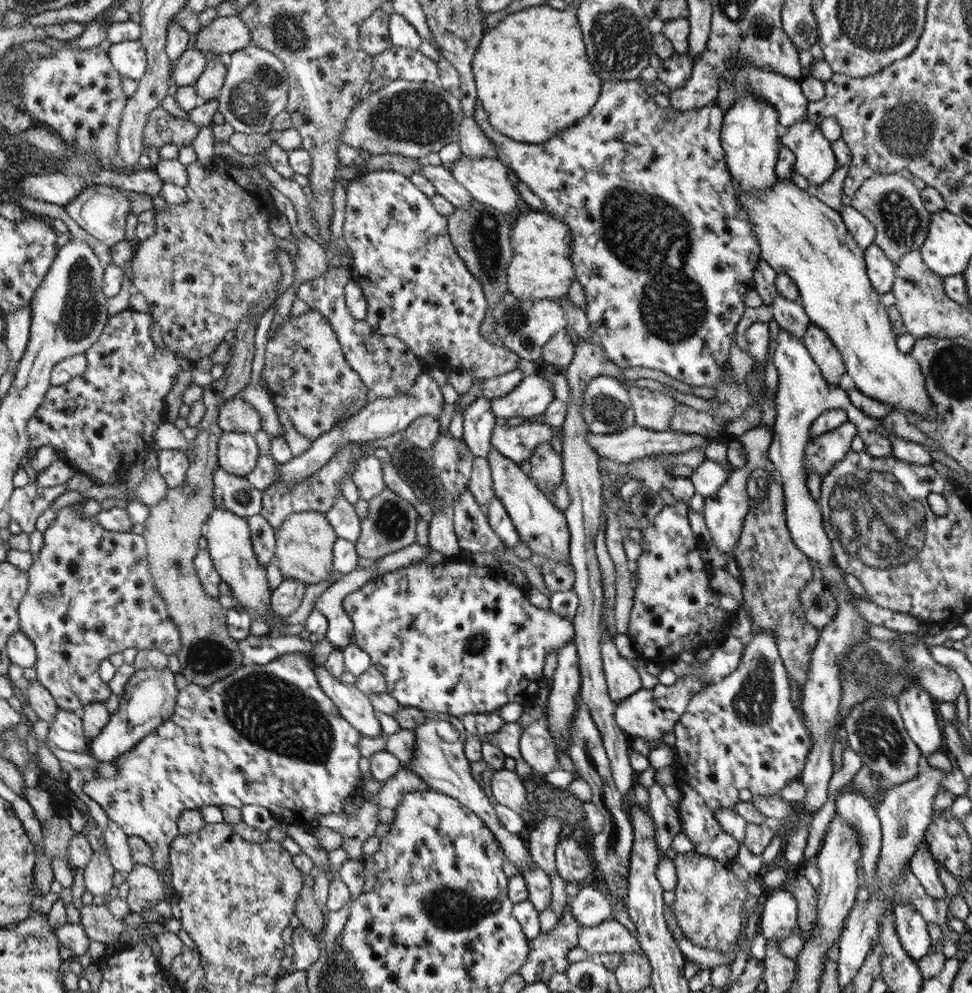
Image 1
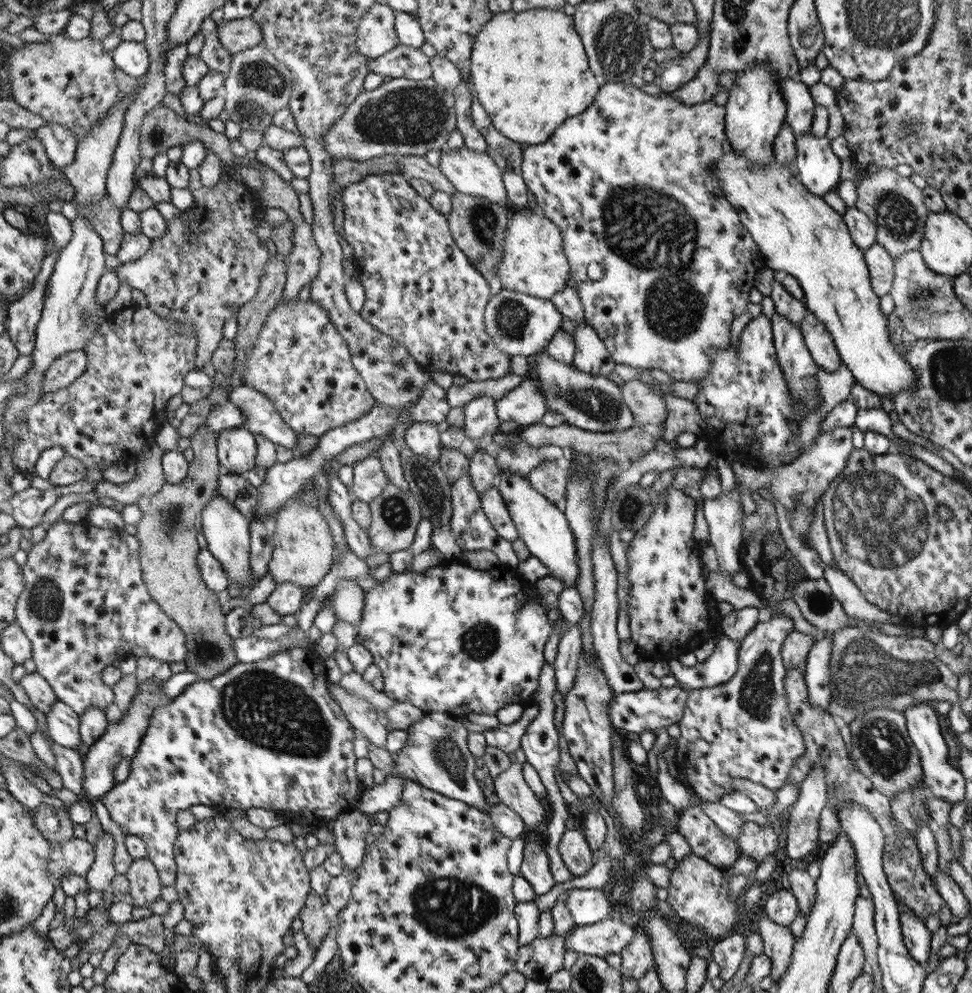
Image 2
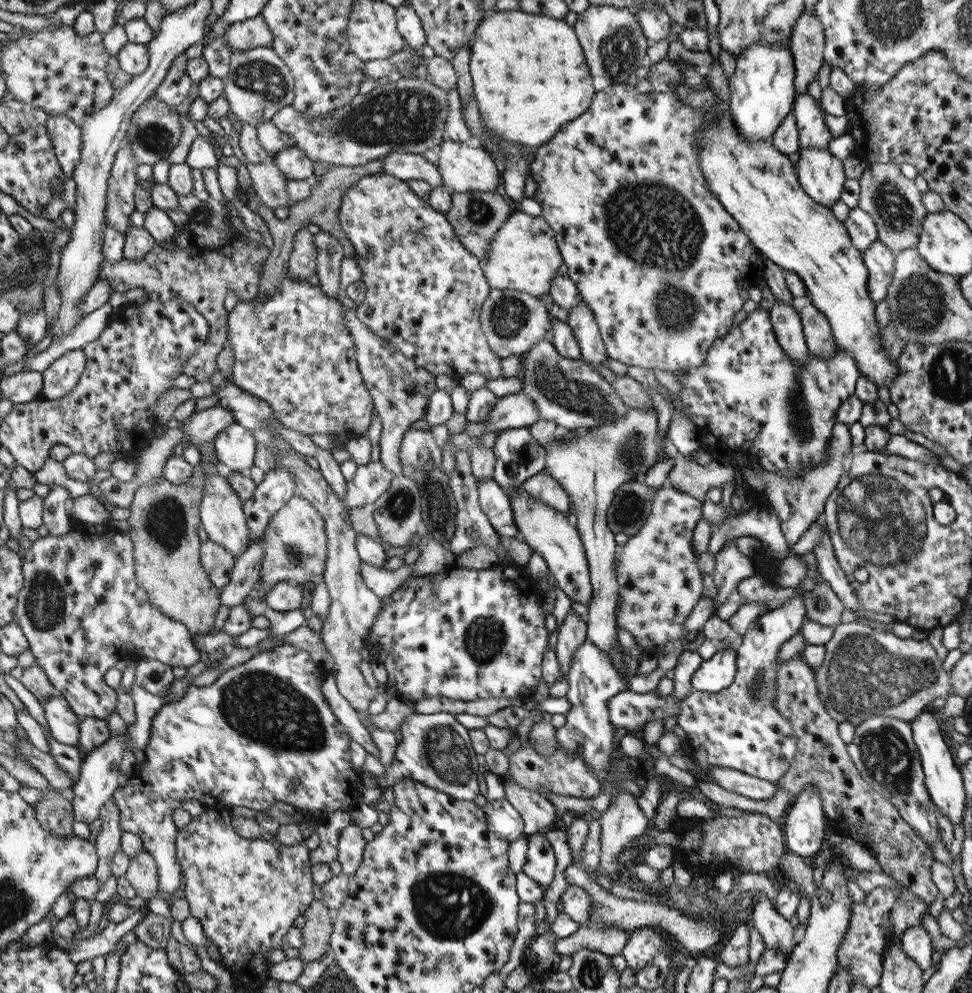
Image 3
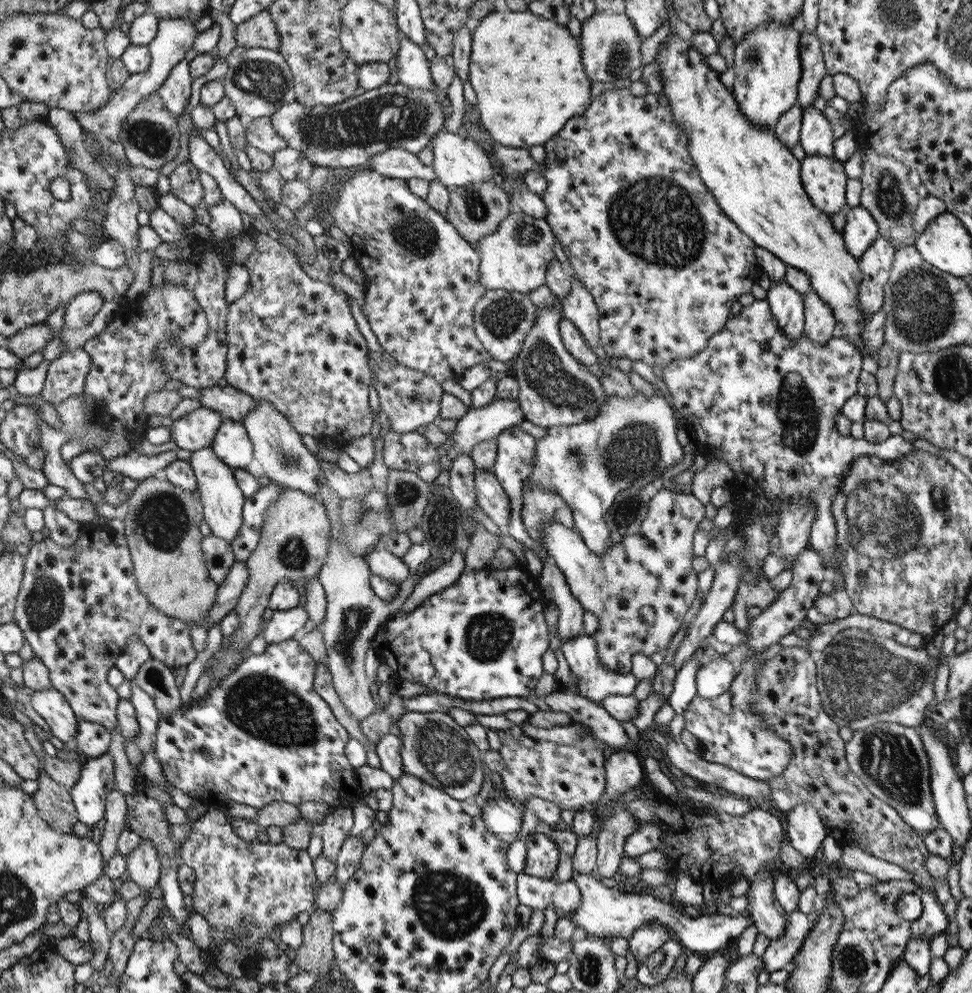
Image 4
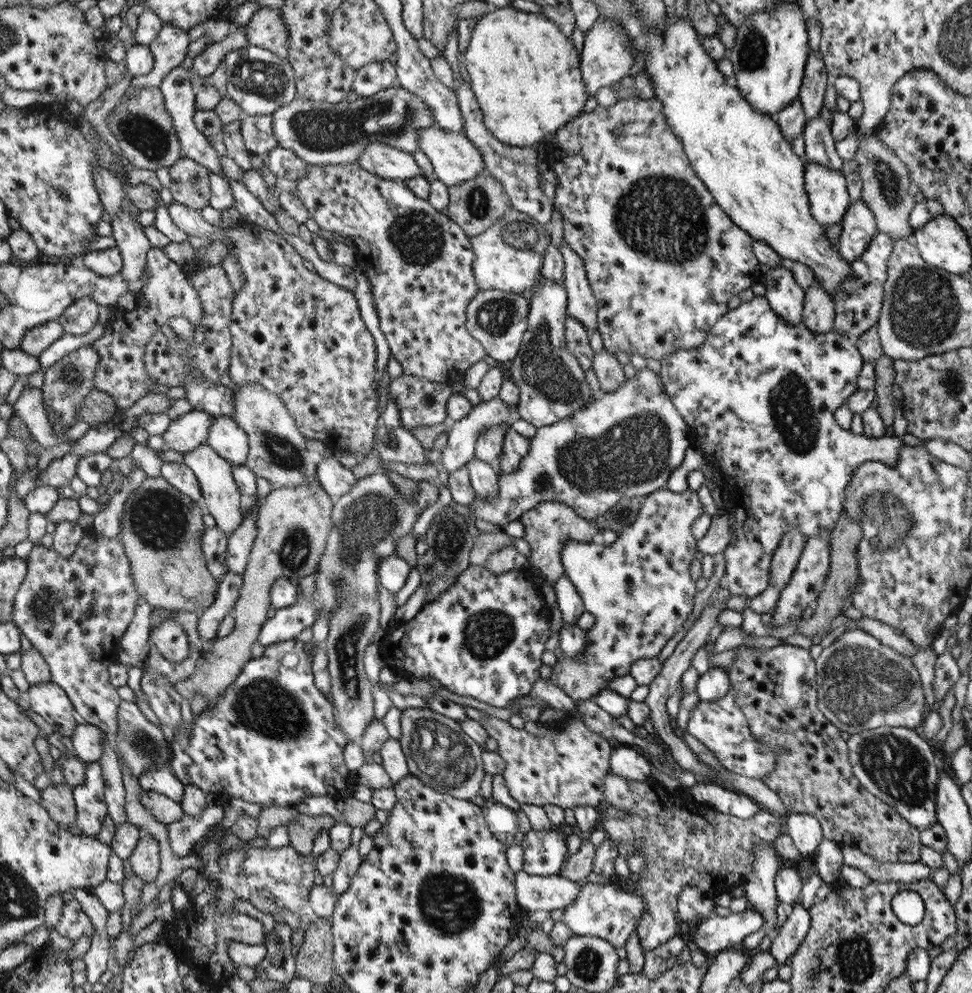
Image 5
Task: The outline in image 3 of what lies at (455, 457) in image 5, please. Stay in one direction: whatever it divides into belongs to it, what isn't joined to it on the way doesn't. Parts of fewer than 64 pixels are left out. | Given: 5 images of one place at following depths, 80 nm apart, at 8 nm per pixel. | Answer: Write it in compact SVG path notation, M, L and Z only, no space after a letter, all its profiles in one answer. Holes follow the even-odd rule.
M523 391L500 398L490 416L483 422L467 421L465 430L471 436L480 436L485 432L502 432L506 429L530 427L539 420L536 403Z

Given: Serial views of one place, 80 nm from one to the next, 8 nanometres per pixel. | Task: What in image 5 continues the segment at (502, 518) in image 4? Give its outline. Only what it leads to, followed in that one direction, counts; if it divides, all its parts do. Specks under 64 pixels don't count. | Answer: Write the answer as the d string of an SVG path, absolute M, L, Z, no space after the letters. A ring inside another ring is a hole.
M476 458L466 464L470 484L477 498L481 500L493 500L499 495L499 473L493 464L484 463Z

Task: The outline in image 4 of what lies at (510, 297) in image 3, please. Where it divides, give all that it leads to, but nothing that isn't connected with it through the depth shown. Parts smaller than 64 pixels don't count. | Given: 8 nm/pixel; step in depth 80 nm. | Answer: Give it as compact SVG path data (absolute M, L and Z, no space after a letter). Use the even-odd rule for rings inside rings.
M504 289L487 290L475 307L474 328L484 349L500 362L512 363L523 351L524 339L536 325L539 308L530 301L527 293Z

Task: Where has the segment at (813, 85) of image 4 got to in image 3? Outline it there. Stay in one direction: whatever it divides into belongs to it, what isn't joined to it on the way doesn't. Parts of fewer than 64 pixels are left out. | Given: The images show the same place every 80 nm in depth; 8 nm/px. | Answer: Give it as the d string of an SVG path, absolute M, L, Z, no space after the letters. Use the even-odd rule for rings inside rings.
M804 5L789 38L789 49L795 64L794 84L798 93L808 93L808 84L818 78L818 71L824 61L824 47L825 34L822 23L817 14Z

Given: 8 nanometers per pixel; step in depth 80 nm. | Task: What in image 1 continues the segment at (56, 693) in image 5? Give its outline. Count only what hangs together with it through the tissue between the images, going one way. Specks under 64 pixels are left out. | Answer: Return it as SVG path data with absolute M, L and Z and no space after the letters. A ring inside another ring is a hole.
M58 708L54 722L49 726L48 742L70 752L88 752L90 740L83 731L79 713Z

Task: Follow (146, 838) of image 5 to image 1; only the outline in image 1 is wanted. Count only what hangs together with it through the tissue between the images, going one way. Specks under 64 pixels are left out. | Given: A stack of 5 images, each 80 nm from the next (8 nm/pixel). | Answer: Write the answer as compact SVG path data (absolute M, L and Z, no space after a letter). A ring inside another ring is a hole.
M134 864L134 869L126 875L126 880L129 885L126 900L132 913L146 912L163 900L164 882L150 865Z

